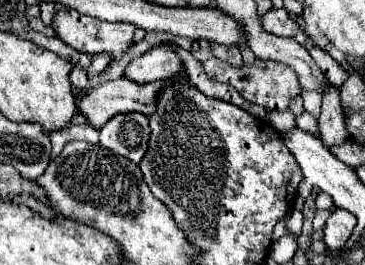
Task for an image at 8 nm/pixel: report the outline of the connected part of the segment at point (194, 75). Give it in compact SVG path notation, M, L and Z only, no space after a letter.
M166 42L164 44L170 44L170 46L174 48L174 51L179 56L182 56L182 60L186 62L188 78L190 78L190 82L192 82L200 92L204 92L206 96L224 100L224 102L232 102L232 104L240 106L242 110L246 110L248 114L252 114L252 116L256 116L256 118L266 118L266 110L264 110L262 106L254 106L254 104L250 104L248 100L244 100L244 98L236 92L236 88L232 88L232 86L228 86L228 84L222 84L222 82L216 82L216 80L208 78L206 72L204 72L204 68L202 68L202 64L190 54L190 51L172 42Z

